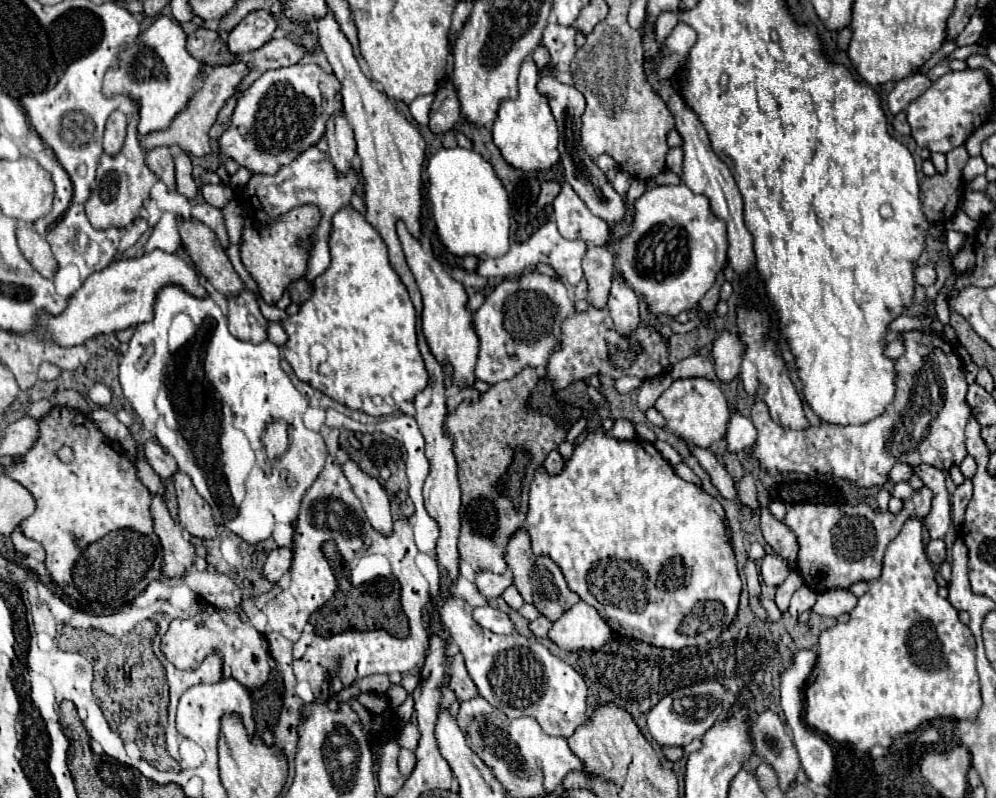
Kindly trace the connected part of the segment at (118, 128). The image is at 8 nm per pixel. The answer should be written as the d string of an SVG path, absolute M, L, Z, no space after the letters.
M113 111L105 125L105 137L103 137L103 149L107 155L117 155L121 151L125 129L127 129L127 117L121 111Z

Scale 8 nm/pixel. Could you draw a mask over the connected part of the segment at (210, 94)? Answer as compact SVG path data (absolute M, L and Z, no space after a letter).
M237 61L237 63L229 65L229 67L225 67L225 65L213 67L213 69L205 75L203 87L195 93L195 97L191 99L191 103L187 105L187 109L181 111L181 113L173 119L171 127L165 129L165 131L155 131L155 133L149 133L149 135L141 137L141 139L139 139L141 147L143 147L145 151L151 151L151 147L173 147L173 145L179 145L183 151L187 151L187 153L191 153L191 155L195 155L195 157L207 155L207 151L209 151L209 135L207 135L207 133L209 133L211 125L215 123L219 109L221 109L221 107L225 105L225 101L233 95L235 87L237 87L239 81L245 77L245 73L247 73L247 65L245 65L243 61Z

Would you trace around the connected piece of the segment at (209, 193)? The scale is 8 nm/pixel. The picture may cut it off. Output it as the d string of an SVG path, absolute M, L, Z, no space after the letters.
M203 185L201 191L203 191L203 199L217 209L223 209L233 197L231 187L225 187L225 185Z

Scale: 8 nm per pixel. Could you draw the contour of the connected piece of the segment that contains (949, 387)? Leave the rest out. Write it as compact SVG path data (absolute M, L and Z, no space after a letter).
M915 329L901 333L899 339L905 345L905 353L895 359L895 399L885 407L883 415L871 419L871 423L833 425L821 421L819 425L795 431L791 427L779 427L779 423L771 419L767 405L757 401L751 409L751 421L759 431L753 457L759 459L767 471L819 471L843 477L859 487L883 485L895 463L907 463L911 467L929 463L941 471L961 465L967 455L965 427L971 417L971 409L965 401L967 383L963 363L949 341L931 335L929 347L923 337L925 335Z

